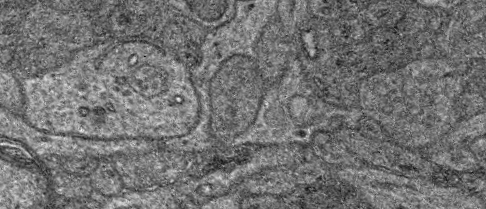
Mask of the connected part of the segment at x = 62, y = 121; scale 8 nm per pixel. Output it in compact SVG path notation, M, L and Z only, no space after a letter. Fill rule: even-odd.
M144 35L111 36L103 42L96 42L76 51L64 64L40 75L20 77L20 85L24 94L24 119L34 128L54 134L71 134L86 138L148 138L166 139L183 136L191 131L199 118L199 99L190 79L189 67L183 64L172 49L164 46L160 39L150 39Z

